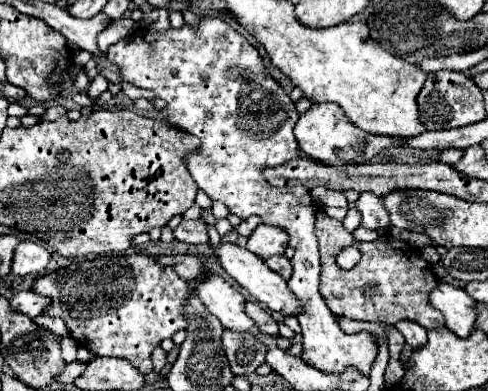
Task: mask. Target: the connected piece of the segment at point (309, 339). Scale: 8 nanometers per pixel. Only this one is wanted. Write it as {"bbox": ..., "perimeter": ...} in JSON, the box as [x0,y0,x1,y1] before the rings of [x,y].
{"bbox":[107,17,377,375],"perimeter":[[[203,17],[197,29],[191,29],[189,25],[185,25],[181,29],[171,27],[165,35],[155,35],[145,31],[130,40],[121,39],[109,47],[107,57],[113,63],[123,67],[123,77],[127,83],[133,83],[135,87],[141,87],[141,89],[151,89],[157,93],[159,99],[167,101],[167,107],[163,109],[163,117],[173,127],[193,133],[195,137],[201,139],[201,147],[187,159],[187,169],[195,179],[195,183],[199,185],[199,189],[207,193],[207,197],[211,197],[213,201],[225,203],[229,211],[239,215],[241,219],[257,215],[265,225],[277,225],[289,233],[291,237],[289,245],[295,249],[295,255],[291,259],[293,275],[287,281],[287,285],[305,305],[305,317],[299,317],[299,323],[303,329],[301,359],[307,365],[319,369],[321,373],[343,373],[347,367],[355,367],[359,373],[369,375],[371,365],[377,357],[375,337],[365,331],[355,335],[343,333],[317,289],[319,287],[319,249],[317,249],[317,237],[313,229],[315,205],[309,189],[295,187],[289,191],[281,191],[263,179],[263,167],[281,165],[297,157],[299,149],[297,149],[297,139],[293,135],[293,127],[299,119],[299,113],[295,109],[295,103],[289,99],[289,95],[285,95],[285,91],[277,85],[277,81],[269,77],[269,73],[265,71],[257,49],[243,35],[231,29],[229,23],[225,23],[223,19]]]}

